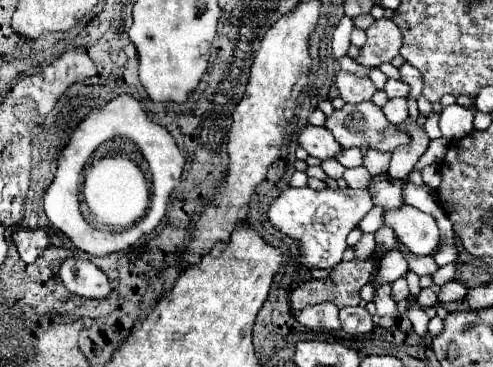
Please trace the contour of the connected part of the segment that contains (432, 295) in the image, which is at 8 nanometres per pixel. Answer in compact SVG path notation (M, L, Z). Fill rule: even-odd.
M428 287L428 289L422 289L416 303L420 307L432 307L438 303L438 295L436 295L436 287Z

